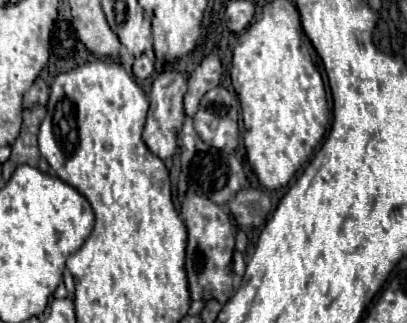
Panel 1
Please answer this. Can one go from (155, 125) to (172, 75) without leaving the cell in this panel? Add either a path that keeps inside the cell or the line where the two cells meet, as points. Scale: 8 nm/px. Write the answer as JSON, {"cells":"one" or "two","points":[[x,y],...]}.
{"cells":"one","points":[[151,122],[157,85]]}

